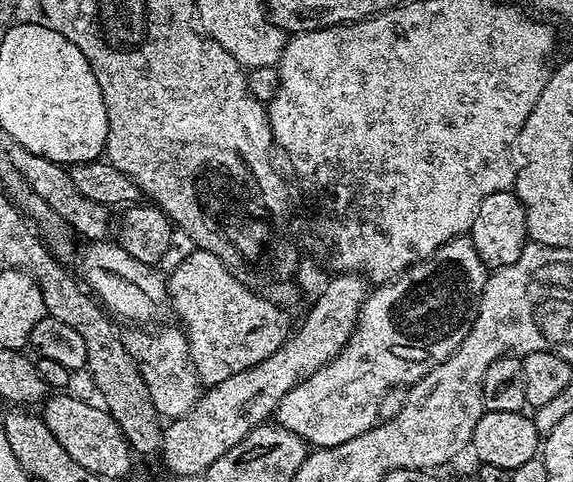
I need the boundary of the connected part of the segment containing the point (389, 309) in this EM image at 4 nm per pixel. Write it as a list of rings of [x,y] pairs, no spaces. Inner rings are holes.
[[[463,236],[448,240],[448,244],[436,248],[436,252],[432,252],[432,256],[420,260],[415,266],[409,266],[404,273],[396,275],[391,282],[375,285],[366,295],[366,302],[360,308],[360,316],[356,320],[356,328],[352,332],[346,347],[324,368],[318,370],[312,376],[308,376],[302,382],[298,382],[296,388],[289,390],[284,396],[284,400],[280,400],[276,411],[277,425],[288,428],[288,432],[296,432],[296,436],[300,436],[314,448],[339,446],[348,440],[356,440],[356,436],[368,432],[379,421],[380,402],[384,400],[384,396],[388,391],[415,386],[420,379],[428,376],[428,372],[432,372],[432,368],[436,368],[441,362],[448,360],[448,356],[452,356],[452,352],[456,352],[456,348],[460,348],[464,336],[468,336],[468,332],[478,315],[478,305],[484,296],[484,284],[487,277],[488,268],[484,264],[484,260],[480,260],[480,252],[476,252],[476,248],[470,242],[469,237]]]

